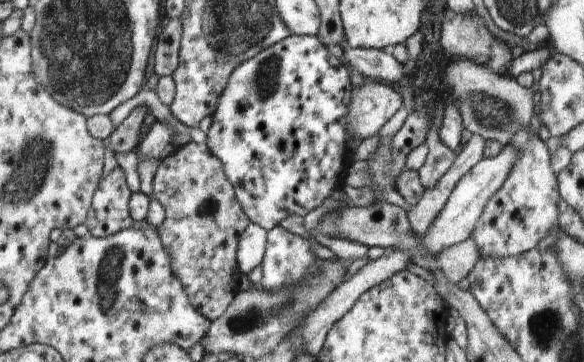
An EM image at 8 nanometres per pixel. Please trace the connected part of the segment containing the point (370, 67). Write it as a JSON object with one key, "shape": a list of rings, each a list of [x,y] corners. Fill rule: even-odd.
{"shape":[[[346,47],[343,51],[344,58],[346,62],[349,61],[352,70],[368,79],[398,83],[406,79],[411,83],[413,75],[404,73],[404,64],[383,50]]]}

